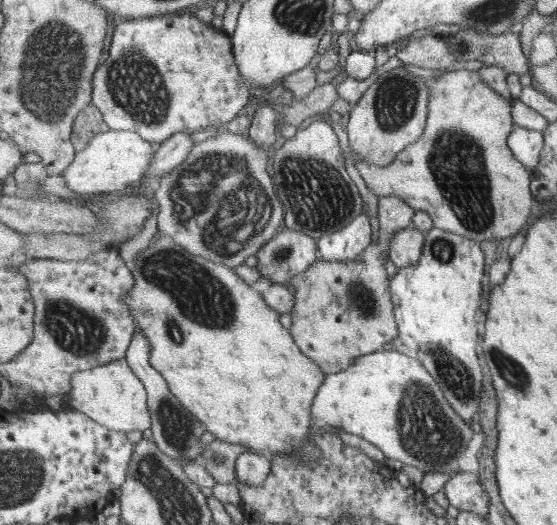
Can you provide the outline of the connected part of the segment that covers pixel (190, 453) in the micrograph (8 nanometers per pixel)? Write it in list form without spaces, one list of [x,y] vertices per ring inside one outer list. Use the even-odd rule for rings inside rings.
[[[136,328],[132,345],[129,346],[128,353],[126,354],[126,359],[148,391],[148,408],[150,409],[153,420],[153,426],[150,428],[153,440],[163,453],[177,460],[194,460],[200,462],[200,459],[202,459],[201,454],[210,449],[210,447],[206,447],[201,442],[201,436],[207,432],[207,427],[189,410],[186,410],[180,404],[180,400],[172,394],[167,378],[161,372],[157,371],[156,367],[152,364],[152,350],[149,338],[143,334],[141,328]]]

